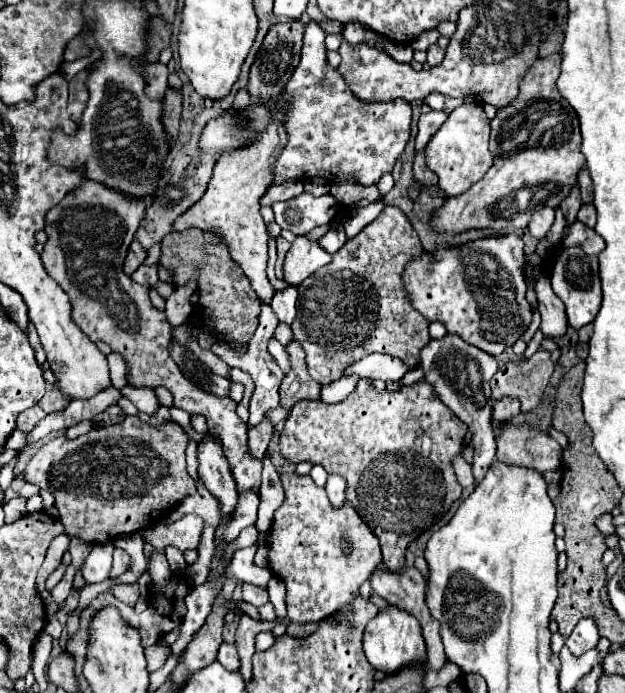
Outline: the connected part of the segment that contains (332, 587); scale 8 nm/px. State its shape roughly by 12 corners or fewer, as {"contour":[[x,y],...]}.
{"contour":[[282,474],[268,540],[288,620],[320,622],[382,562],[350,504]]}

